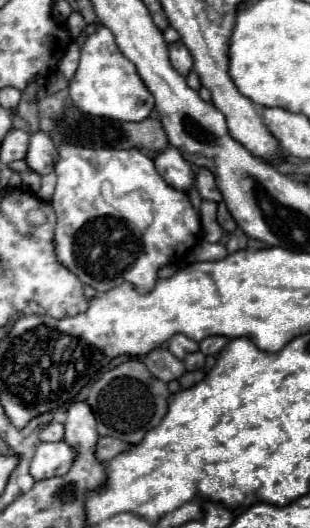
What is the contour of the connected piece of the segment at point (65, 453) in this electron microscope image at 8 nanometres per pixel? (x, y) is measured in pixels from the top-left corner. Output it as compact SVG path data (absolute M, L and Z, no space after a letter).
M65 441L39 443L35 457L31 461L31 475L37 481L65 475L71 469L75 457L77 457L77 451Z

